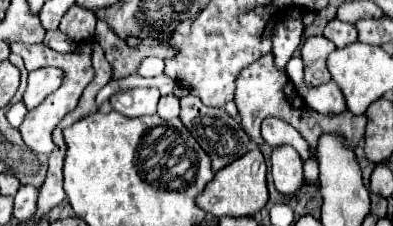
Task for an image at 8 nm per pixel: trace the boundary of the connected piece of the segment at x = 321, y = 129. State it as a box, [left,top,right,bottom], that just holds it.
[234,55,366,149]

